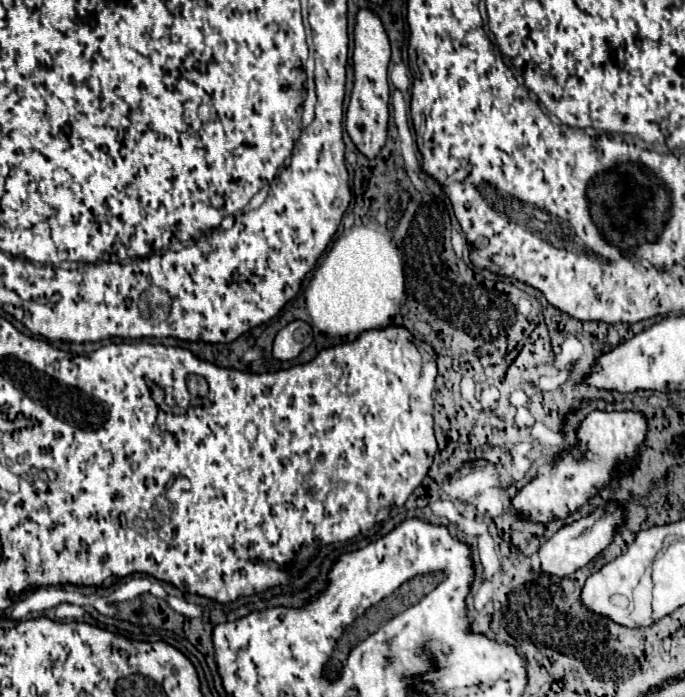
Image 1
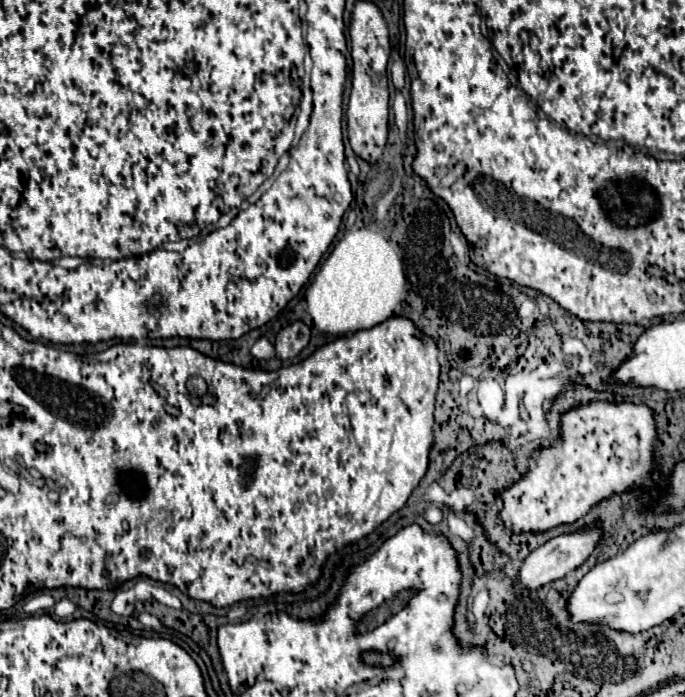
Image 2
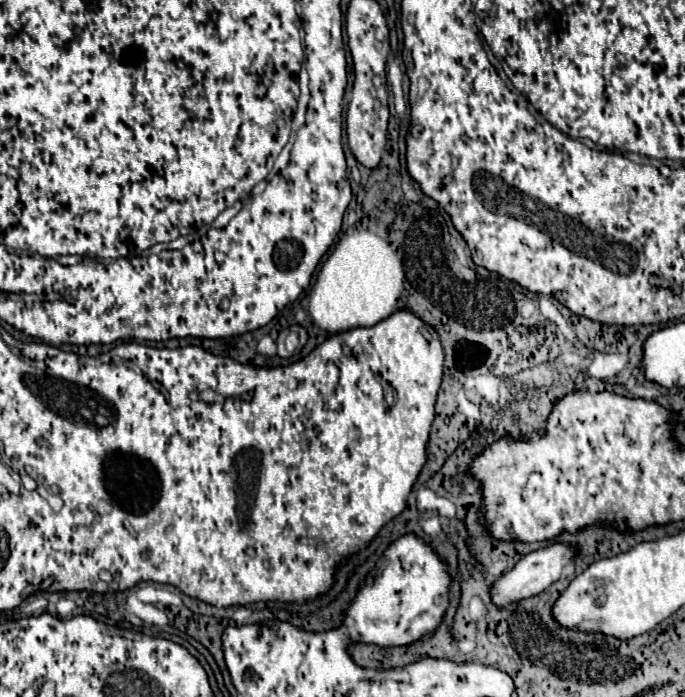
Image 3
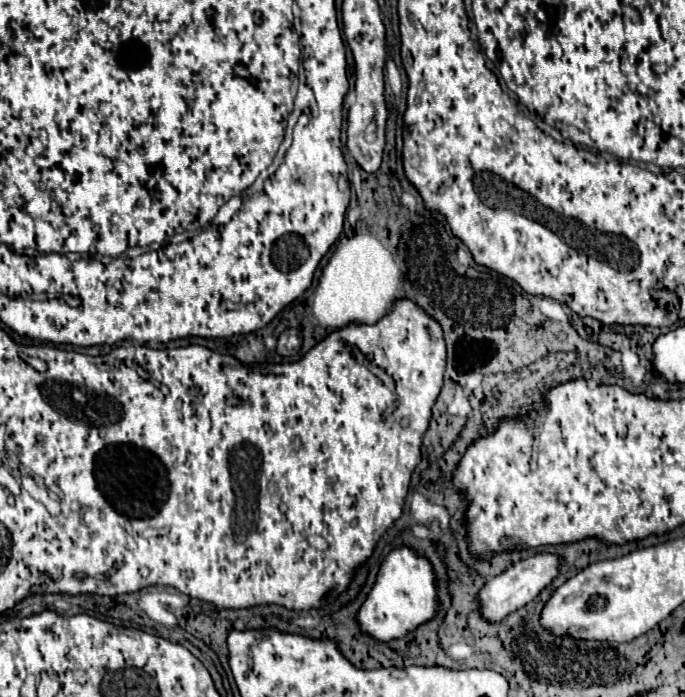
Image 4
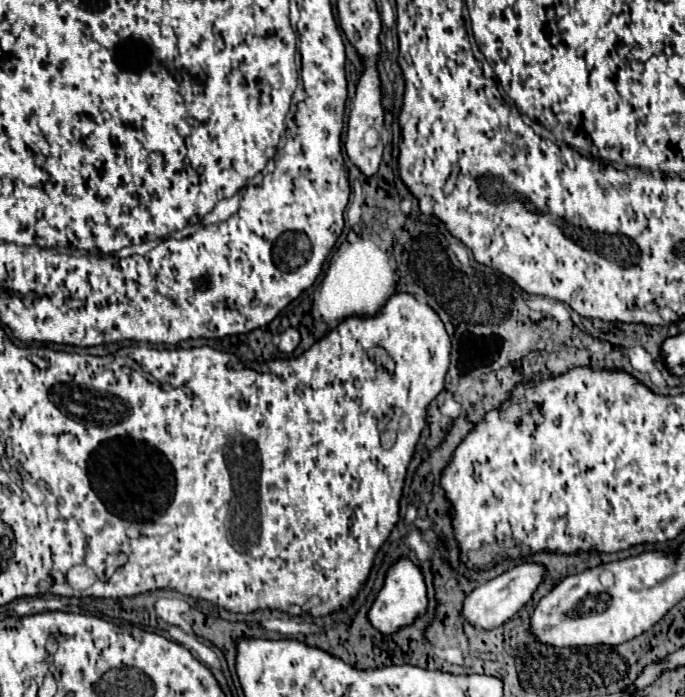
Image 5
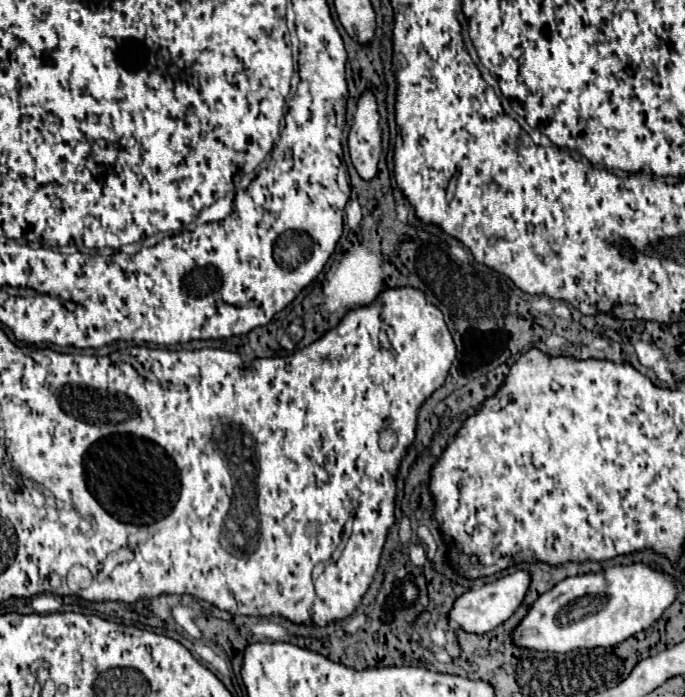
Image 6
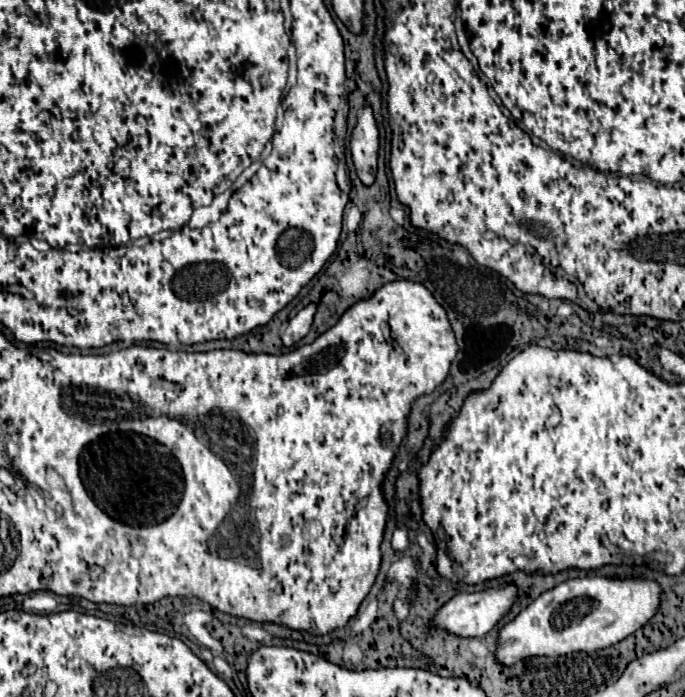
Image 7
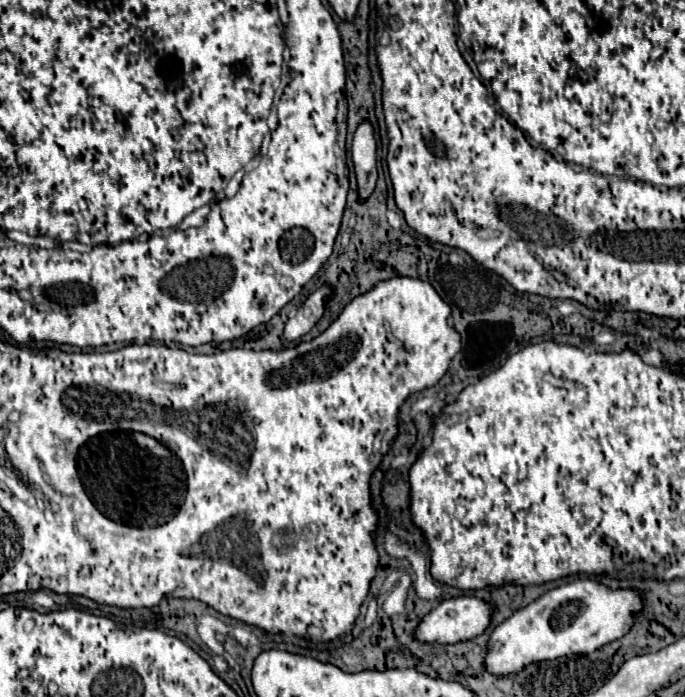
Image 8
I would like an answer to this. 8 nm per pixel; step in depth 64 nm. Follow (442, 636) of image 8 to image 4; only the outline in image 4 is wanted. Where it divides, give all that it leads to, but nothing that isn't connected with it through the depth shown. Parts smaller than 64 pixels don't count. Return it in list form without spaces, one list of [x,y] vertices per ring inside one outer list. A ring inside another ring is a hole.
[[[540,552],[540,554],[534,554],[530,558],[516,562],[512,568],[490,578],[478,594],[478,600],[482,606],[482,616],[492,622],[500,622],[504,616],[508,616],[508,612],[522,608],[524,604],[534,600],[560,574],[560,566],[562,566],[562,558],[558,554]]]

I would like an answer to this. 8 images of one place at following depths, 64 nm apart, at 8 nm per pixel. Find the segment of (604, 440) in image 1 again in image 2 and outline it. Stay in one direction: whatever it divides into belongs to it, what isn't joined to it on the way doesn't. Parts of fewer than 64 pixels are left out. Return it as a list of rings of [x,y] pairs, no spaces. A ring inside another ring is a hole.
[[[590,402],[588,406],[580,406],[576,410],[570,410],[564,418],[562,418],[562,442],[558,446],[552,446],[552,448],[540,448],[540,452],[536,454],[534,462],[532,462],[532,468],[530,472],[518,480],[512,488],[506,488],[502,492],[502,498],[504,498],[504,508],[500,512],[500,518],[506,522],[506,528],[510,528],[512,532],[530,532],[530,530],[538,530],[538,532],[544,532],[544,530],[550,530],[558,524],[572,524],[576,522],[578,518],[582,518],[594,504],[598,504],[600,500],[604,498],[610,498],[614,492],[622,492],[630,486],[638,486],[638,484],[656,484],[660,480],[658,472],[654,472],[654,466],[652,466],[652,458],[654,458],[654,444],[656,444],[656,426],[654,426],[654,418],[652,418],[652,410],[644,404],[628,404],[628,402],[622,402],[622,404],[608,404],[608,402]]]

